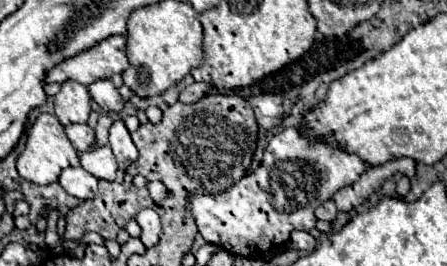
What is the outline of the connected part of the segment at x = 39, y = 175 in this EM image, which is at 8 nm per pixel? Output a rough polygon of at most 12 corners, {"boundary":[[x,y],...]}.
{"boundary":[[41,113],[17,159],[23,179],[49,185],[79,153],[55,115]]}

